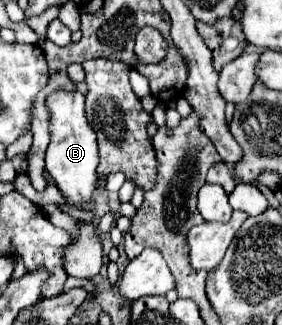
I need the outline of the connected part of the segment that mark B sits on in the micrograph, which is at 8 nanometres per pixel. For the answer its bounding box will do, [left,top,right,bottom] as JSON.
[46,90,98,208]

